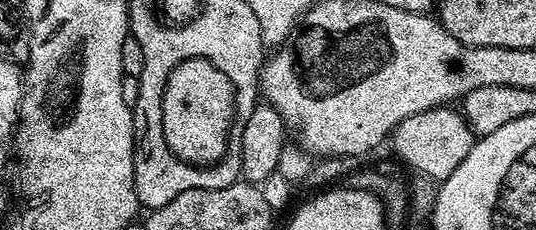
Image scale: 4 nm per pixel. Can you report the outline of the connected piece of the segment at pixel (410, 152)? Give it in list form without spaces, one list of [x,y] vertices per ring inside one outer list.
[[[438,107],[428,109],[422,113],[411,115],[403,119],[394,127],[391,134],[393,149],[397,157],[409,169],[414,169],[414,174],[422,177],[431,177],[440,183],[467,159],[475,140],[471,127],[465,122],[465,118],[453,107]]]

